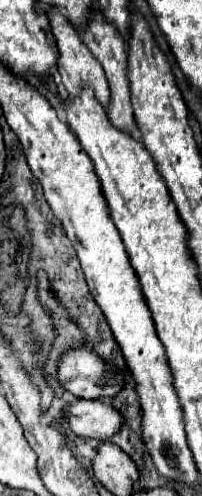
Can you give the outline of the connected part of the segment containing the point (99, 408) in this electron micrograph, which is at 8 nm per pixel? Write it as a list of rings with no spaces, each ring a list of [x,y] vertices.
[[[74,400],[66,408],[66,420],[76,436],[94,442],[106,442],[122,428],[120,412],[100,400]]]

